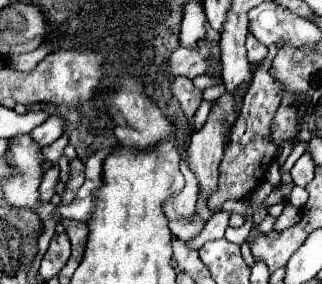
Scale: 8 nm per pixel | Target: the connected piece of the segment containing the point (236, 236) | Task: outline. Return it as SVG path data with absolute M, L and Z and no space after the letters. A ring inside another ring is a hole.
M250 202L250 206L248 208L248 216L247 216L247 222L243 224L243 226L239 228L232 228L228 227L226 229L224 237L237 245L241 245L244 243L250 234L250 230L252 227L252 216L253 216L253 210L252 210L252 202Z

